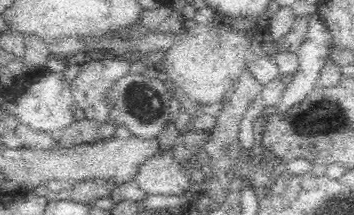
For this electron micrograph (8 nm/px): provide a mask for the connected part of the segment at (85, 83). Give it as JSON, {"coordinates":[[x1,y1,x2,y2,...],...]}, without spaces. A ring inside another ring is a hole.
{"coordinates":[[121,57,119,60,103,58,99,60,91,60,80,66,76,78,71,81,70,84,73,96,75,96,75,102,77,102,79,108,85,111,87,117,96,120,107,120,109,123,113,124,112,119,108,119,108,107,104,102,104,93,111,87,111,84,114,81,127,75,130,67,131,63,122,60]]}

